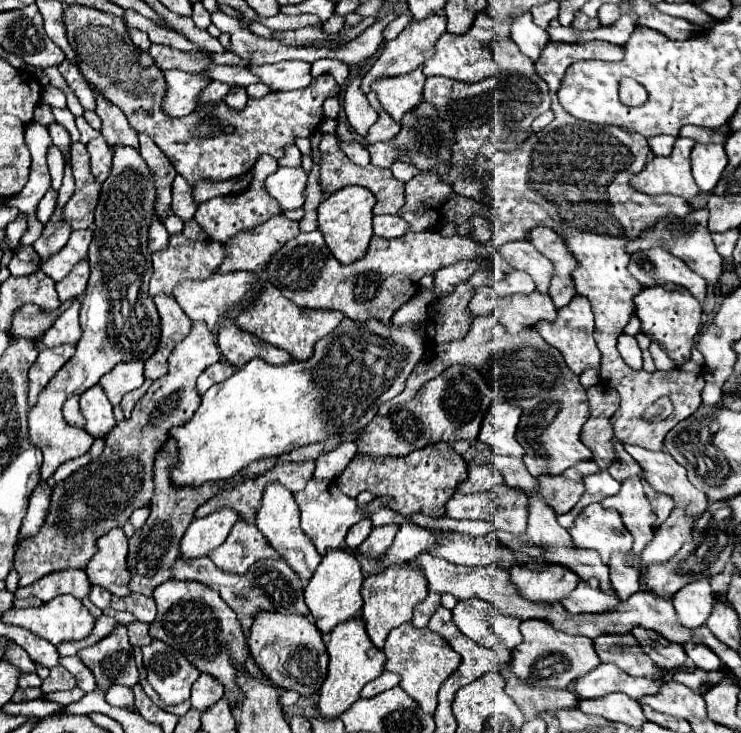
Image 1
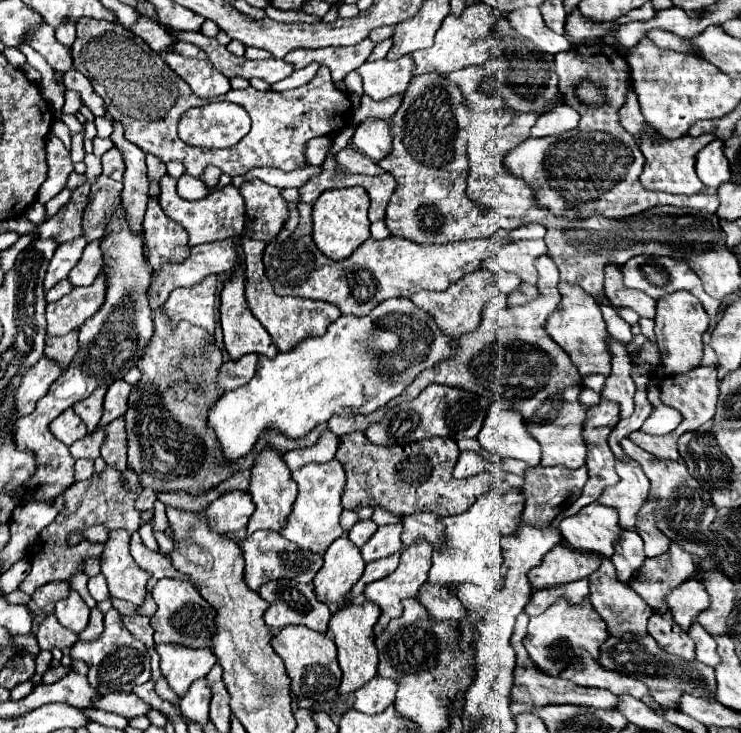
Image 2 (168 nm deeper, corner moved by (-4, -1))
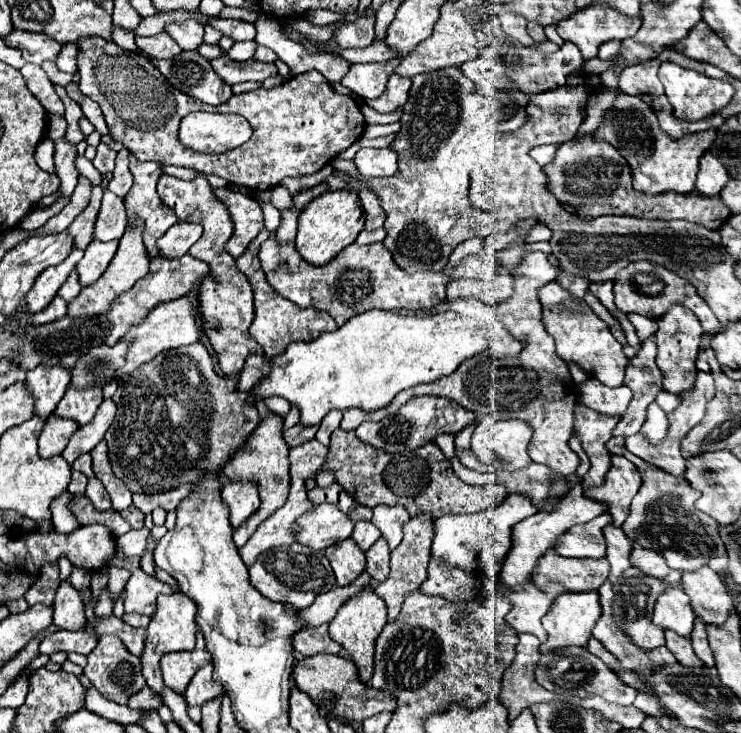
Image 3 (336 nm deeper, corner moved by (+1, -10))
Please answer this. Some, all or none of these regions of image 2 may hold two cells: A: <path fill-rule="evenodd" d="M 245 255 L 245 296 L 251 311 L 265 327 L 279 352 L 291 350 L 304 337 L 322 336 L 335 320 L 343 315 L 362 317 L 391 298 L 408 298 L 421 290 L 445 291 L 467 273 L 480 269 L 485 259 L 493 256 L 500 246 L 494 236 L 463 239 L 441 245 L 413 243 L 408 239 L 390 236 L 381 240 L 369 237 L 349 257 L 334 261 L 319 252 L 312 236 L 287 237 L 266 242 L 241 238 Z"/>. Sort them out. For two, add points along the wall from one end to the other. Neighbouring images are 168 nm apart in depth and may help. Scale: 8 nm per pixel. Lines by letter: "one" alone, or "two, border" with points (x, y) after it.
A: two, border (266, 244), (261, 260), (264, 273), (276, 293), (327, 300), (332, 302), (341, 313)

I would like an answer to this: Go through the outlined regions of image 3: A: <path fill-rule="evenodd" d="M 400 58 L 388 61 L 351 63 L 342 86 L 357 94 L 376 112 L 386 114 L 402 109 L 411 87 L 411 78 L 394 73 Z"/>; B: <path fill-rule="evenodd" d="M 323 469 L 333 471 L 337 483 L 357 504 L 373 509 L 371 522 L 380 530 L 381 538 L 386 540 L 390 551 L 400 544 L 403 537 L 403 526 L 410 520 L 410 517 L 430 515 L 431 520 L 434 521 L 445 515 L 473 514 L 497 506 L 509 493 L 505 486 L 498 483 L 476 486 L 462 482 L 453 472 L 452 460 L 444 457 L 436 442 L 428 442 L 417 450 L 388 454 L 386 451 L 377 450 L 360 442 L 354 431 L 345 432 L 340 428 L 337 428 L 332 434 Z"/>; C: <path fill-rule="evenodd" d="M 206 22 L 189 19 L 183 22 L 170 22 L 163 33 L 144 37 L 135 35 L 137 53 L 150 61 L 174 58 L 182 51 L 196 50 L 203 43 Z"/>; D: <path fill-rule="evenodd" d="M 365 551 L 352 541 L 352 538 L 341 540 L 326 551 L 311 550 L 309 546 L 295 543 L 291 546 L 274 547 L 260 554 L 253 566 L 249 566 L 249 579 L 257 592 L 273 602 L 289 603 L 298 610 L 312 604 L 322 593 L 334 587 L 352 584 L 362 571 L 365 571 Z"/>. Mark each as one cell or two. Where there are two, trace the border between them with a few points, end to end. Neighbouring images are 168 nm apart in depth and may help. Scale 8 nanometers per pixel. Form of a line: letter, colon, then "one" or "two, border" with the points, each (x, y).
A: two, border (393, 72), (385, 83), (383, 92), (367, 102)
B: two, border (372, 508), (381, 504), (399, 504), (410, 516)
C: two, border (163, 33), (167, 34), (182, 50)
D: two, border (325, 551), (324, 554), (333, 572), (335, 586)

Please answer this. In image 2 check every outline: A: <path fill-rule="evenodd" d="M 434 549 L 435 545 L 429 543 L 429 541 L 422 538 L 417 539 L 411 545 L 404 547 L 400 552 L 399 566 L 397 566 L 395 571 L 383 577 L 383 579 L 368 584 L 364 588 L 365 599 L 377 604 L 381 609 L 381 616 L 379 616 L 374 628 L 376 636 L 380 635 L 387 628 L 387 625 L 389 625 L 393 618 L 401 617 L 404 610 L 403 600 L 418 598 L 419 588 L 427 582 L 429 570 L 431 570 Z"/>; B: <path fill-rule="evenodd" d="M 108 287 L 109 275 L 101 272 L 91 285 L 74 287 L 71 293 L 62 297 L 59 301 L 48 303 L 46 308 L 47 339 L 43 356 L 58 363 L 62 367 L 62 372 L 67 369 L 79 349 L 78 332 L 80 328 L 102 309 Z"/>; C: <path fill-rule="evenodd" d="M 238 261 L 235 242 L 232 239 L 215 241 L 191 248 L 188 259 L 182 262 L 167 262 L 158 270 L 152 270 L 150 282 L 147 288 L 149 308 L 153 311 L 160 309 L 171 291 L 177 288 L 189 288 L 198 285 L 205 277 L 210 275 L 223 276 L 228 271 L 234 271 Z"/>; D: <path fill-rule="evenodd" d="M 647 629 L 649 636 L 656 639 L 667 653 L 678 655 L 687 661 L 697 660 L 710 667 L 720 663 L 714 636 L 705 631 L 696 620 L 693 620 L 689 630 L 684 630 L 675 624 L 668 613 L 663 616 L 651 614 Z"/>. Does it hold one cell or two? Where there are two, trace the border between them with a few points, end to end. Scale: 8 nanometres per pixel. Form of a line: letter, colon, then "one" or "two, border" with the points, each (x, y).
A: one
B: two, border (77, 332), (70, 330), (61, 335), (47, 336)
C: one
D: two, border (687, 630), (688, 636), (695, 645), (696, 659)

